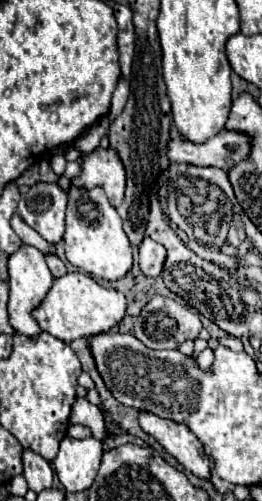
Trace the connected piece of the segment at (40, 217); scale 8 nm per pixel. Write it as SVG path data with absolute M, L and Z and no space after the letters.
M37 182L21 194L17 214L35 228L49 244L63 238L67 194L57 184Z

